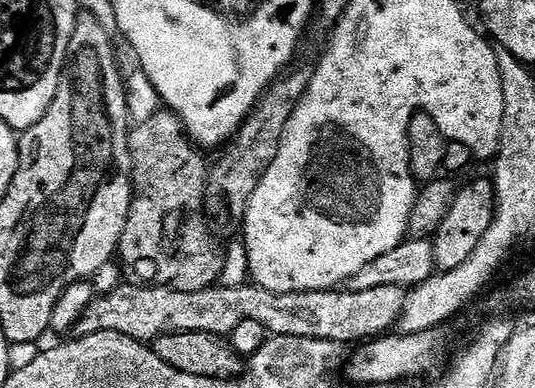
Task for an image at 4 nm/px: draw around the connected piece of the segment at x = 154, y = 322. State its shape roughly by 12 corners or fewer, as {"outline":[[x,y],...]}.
{"outline":[[116,287],[81,336],[175,331],[360,345],[399,324],[403,287],[295,291]]}

